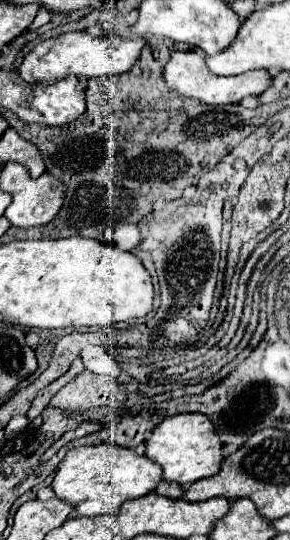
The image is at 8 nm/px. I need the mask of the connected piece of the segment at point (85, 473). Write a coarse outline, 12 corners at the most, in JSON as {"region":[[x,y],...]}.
{"region":[[115,443],[69,449],[51,487],[79,517],[155,491],[161,465]]}

